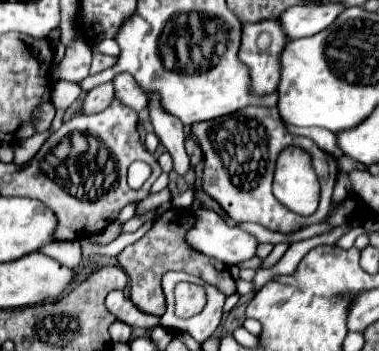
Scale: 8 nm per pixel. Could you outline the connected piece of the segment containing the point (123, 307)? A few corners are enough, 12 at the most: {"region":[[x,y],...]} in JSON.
{"region":[[111,291],[107,309],[131,327],[153,329],[159,317],[139,311],[123,291]]}

